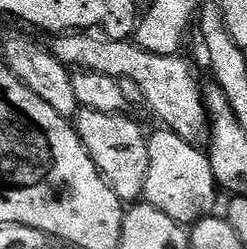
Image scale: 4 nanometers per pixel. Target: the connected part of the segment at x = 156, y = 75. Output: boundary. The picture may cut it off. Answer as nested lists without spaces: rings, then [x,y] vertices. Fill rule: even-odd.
[[[66,31],[55,37],[58,38],[52,44],[52,51],[67,67],[89,73],[103,73],[109,77],[136,79],[144,105],[162,120],[161,124],[165,128],[171,129],[185,141],[198,143],[201,137],[203,140],[208,129],[204,89],[201,84],[198,86],[198,77],[193,67],[182,55],[156,54],[133,40],[121,41],[94,31]]]

